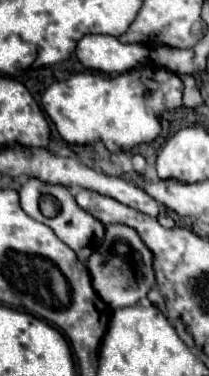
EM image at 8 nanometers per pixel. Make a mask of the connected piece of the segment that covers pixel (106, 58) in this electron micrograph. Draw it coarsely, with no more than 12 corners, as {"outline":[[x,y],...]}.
{"outline":[[84,36],[78,60],[106,74],[150,60],[142,44],[114,36]]}

